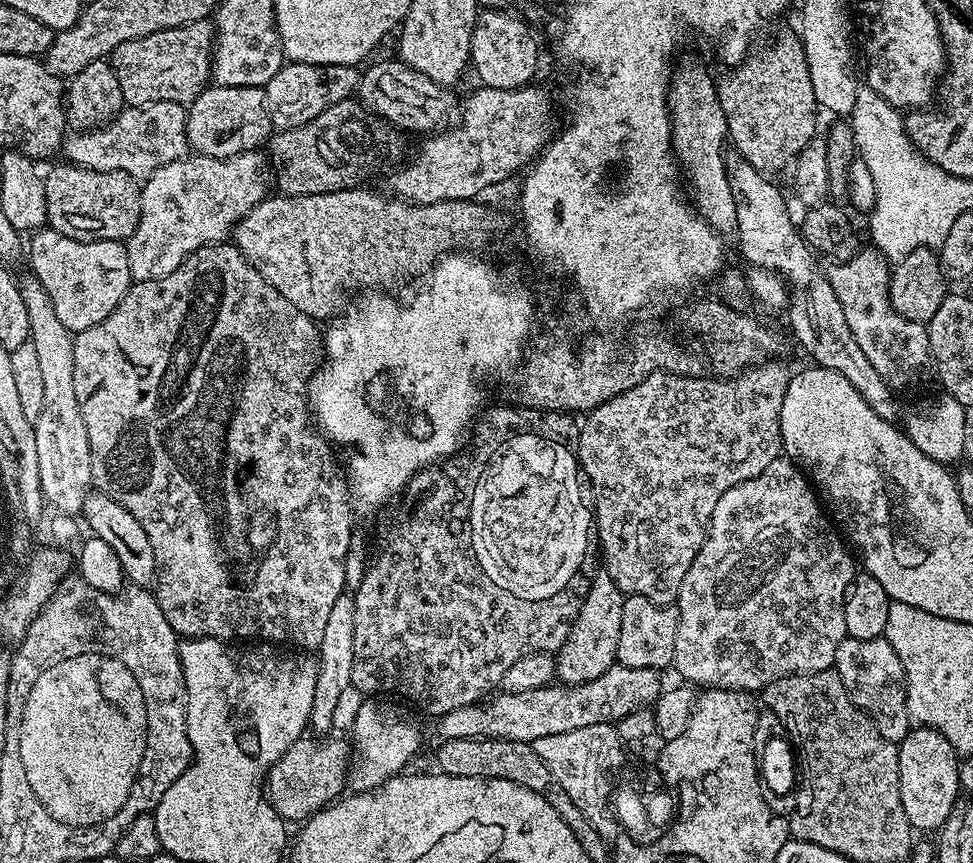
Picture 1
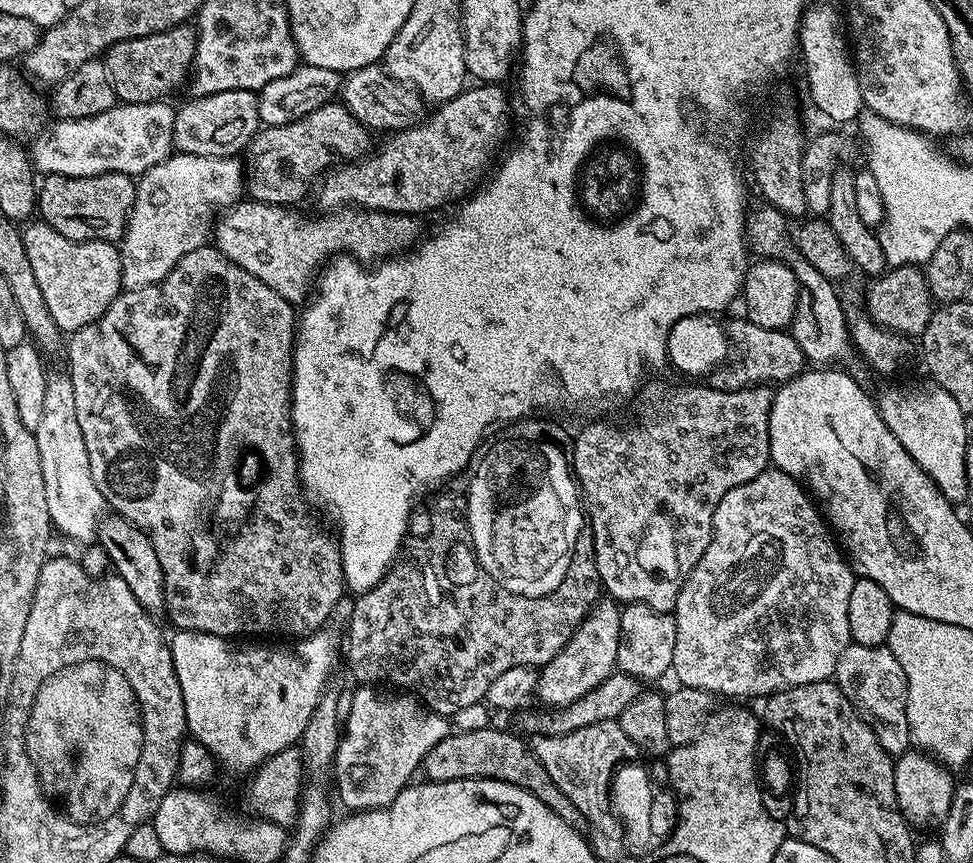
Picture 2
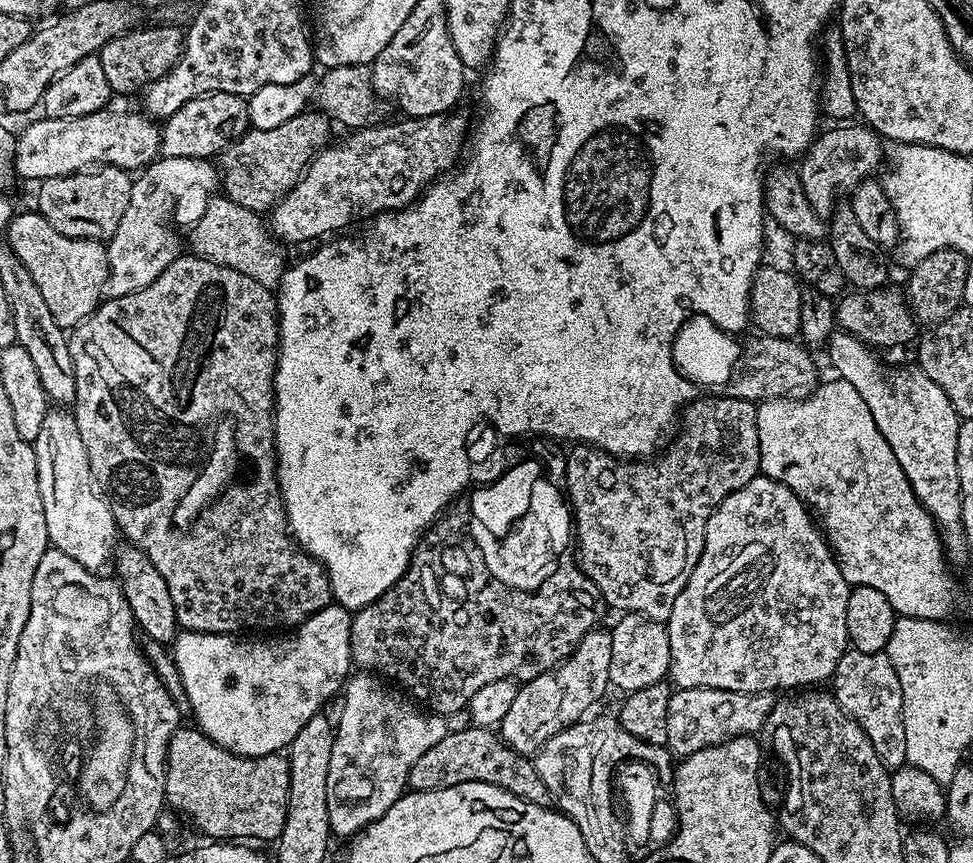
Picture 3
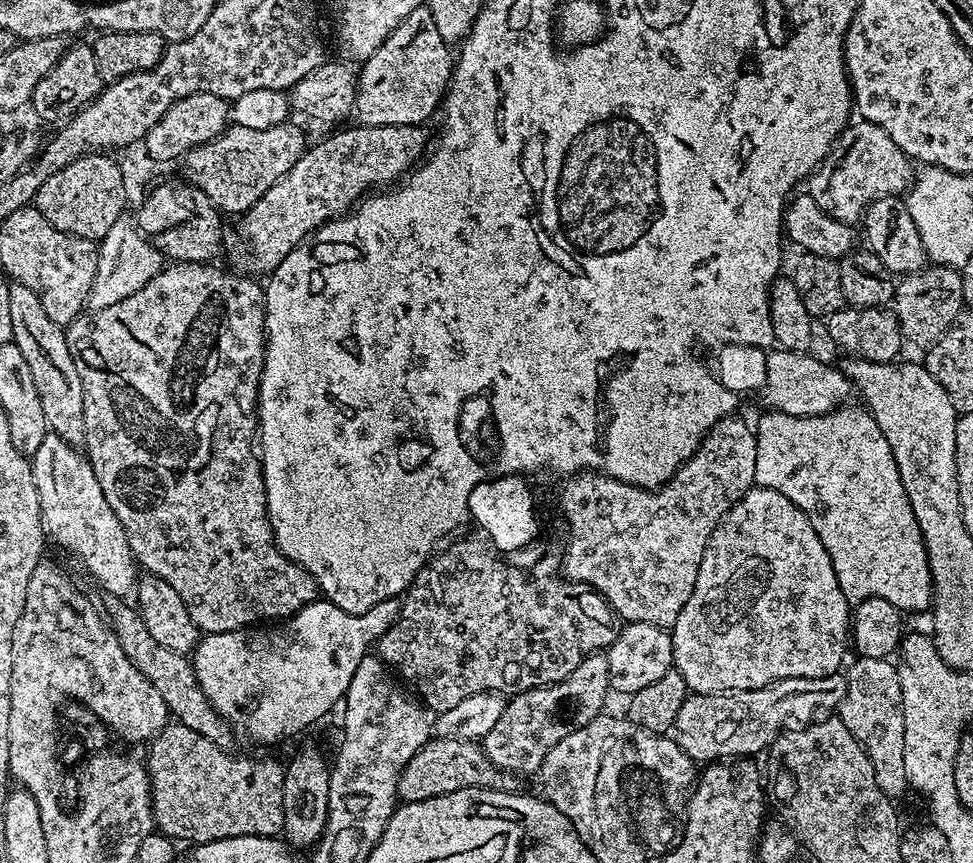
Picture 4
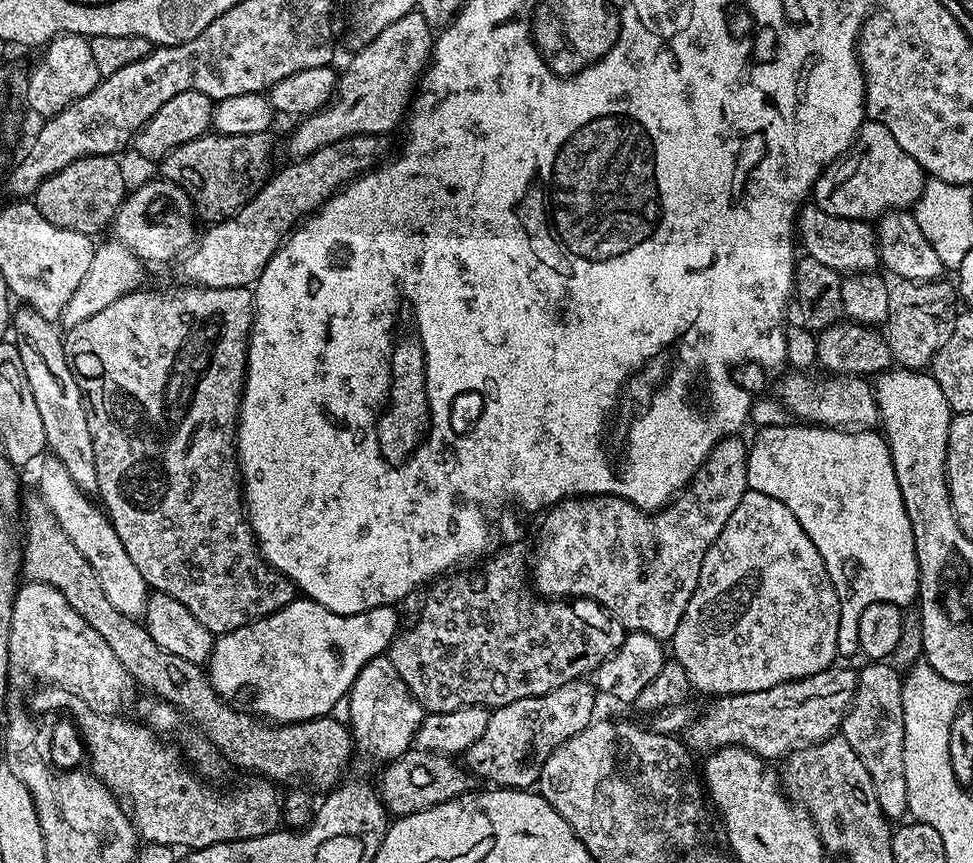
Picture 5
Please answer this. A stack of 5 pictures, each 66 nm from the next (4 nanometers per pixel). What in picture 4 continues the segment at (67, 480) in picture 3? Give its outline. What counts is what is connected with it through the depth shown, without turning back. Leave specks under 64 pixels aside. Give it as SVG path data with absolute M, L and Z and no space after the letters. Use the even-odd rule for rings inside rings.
M49 434L42 438L42 446L30 457L34 486L38 486L38 498L42 506L42 522L45 533L52 536L68 552L73 552L84 563L84 568L109 592L112 598L124 598L136 587L138 565L130 550L130 542L126 538L126 530L122 522L118 522L118 514L110 510L106 502L106 494L102 494L102 486L98 486L98 478L83 451L77 450L62 438Z

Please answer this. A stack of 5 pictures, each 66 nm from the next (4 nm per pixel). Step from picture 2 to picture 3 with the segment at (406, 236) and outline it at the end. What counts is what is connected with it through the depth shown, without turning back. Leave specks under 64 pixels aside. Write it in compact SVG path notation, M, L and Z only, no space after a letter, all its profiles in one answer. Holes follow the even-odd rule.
M217 194L205 206L188 236L188 244L192 247L189 248L191 255L238 270L238 274L246 274L246 278L254 278L254 282L262 282L267 288L275 289L284 276L285 249L272 235L265 217L254 210L246 210L246 206L238 206L238 202L223 194Z

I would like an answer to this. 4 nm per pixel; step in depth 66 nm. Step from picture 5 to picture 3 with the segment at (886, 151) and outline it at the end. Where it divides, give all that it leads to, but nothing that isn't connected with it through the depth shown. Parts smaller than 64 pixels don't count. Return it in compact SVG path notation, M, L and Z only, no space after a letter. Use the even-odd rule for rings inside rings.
M852 122L847 126L832 126L829 132L821 131L817 135L811 147L808 148L799 161L799 164L801 164L798 165L798 171L802 182L802 190L806 190L806 198L810 202L810 206L814 206L814 210L820 216L831 217L832 211L838 207L838 201L841 199L839 196L843 192L850 191L851 188L852 191L859 189L860 184L875 173L872 171L879 166L880 160L882 164L886 156L885 149L883 147L880 149L880 144L882 145L881 137L860 122Z

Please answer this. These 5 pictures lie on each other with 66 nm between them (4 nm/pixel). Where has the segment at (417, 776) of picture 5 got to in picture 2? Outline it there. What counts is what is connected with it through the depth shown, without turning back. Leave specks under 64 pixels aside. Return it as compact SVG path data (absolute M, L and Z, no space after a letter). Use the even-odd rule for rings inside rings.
M472 728L469 732L453 731L438 746L434 746L424 755L422 772L428 780L437 780L438 782L450 782L451 780L497 780L518 786L534 798L538 798L554 814L558 814L564 821L569 824L575 832L581 834L588 831L588 820L558 790L558 786L546 774L546 766L537 758L535 751L531 747L524 745L524 740L520 736L515 736L512 732L503 732L500 728Z

